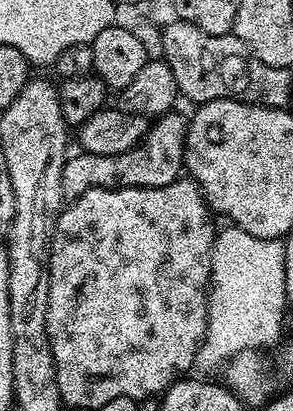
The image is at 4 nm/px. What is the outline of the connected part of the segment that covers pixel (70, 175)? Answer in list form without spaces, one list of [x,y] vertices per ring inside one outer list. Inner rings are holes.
[[[177,110],[167,111],[165,115],[157,116],[152,126],[147,130],[141,143],[137,143],[132,149],[128,149],[119,155],[97,155],[82,151],[78,155],[71,154],[64,165],[64,173],[60,173],[60,189],[63,200],[69,201],[88,193],[88,189],[103,187],[163,187],[172,181],[176,181],[184,171],[186,161],[186,129],[188,126],[187,116],[178,115]]]

